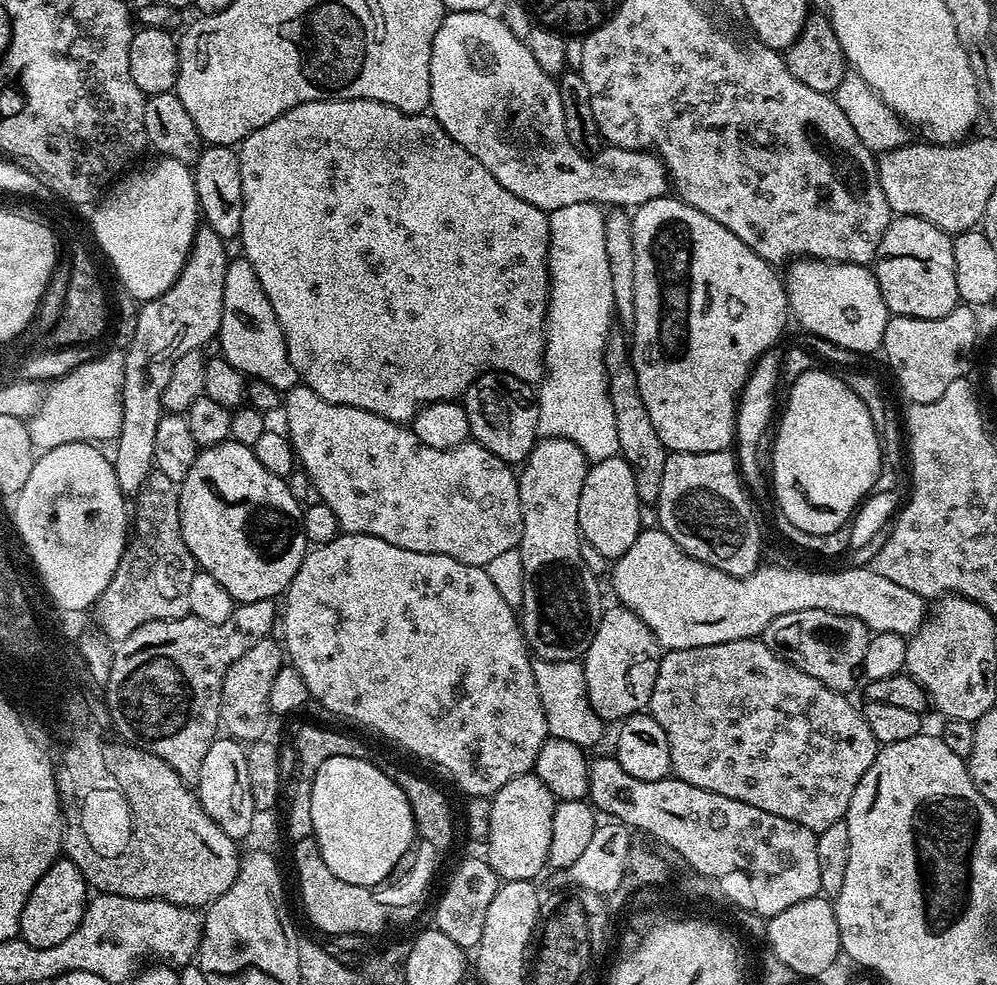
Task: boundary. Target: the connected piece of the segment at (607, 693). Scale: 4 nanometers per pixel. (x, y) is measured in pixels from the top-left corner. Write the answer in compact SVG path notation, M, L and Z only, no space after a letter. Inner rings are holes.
M623 606L615 607L609 607L600 615L594 638L582 657L588 701L594 714L598 714L605 722L622 722L628 716L635 716L636 713L647 709L650 694L654 690L654 678L658 678L658 666L662 655L661 646L654 638L650 626L646 626L646 622L642 622L642 618L638 618L638 614L634 614L630 609Z

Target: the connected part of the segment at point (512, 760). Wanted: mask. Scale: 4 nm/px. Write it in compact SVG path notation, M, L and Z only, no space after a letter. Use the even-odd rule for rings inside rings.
M336 534L333 540L317 548L316 545L309 547L305 552L302 566L298 566L298 574L294 574L288 591L282 597L282 628L283 624L282 647L291 667L302 674L302 682L306 682L306 690L313 701L317 700L326 711L336 716L345 716L356 724L373 728L378 735L393 740L398 747L445 768L452 775L453 782L464 791L465 797L491 798L498 789L506 786L506 782L510 782L510 778L529 775L535 769L538 750L542 750L544 741L549 739L548 723L542 710L542 698L538 698L530 649L524 641L517 609L508 604L502 594L498 594L494 582L490 582L487 567L458 562L446 554L402 550L402 546L390 546L390 542L382 542L382 538L366 534Z

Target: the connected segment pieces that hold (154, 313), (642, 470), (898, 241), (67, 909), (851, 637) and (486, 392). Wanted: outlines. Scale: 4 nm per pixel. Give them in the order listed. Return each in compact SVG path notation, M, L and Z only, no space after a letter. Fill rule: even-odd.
M197 227L194 242L174 286L158 298L139 305L132 341L124 352L122 382L122 430L116 436L116 456L111 457L118 486L126 494L139 492L146 478L154 471L154 437L164 408L166 382L170 370L182 354L203 349L207 340L215 341L222 322L222 289L226 283L226 266L230 259L229 245L214 230Z
M623 331L608 333L608 344L604 347L604 369L608 375L610 402L614 406L614 426L618 426L619 455L624 457L630 470L634 470L634 486L638 486L641 505L655 505L662 490L662 470L666 470L666 458L670 453L664 447L662 438L658 438L658 430L654 430L654 422L650 422L650 414L640 397L638 378L630 359L630 344Z
M897 215L876 251L874 275L889 313L910 318L942 318L961 303L954 278L953 237L918 216Z
M57 858L38 878L38 886L30 890L30 898L26 898L26 906L20 919L19 939L30 942L30 946L58 946L65 938L70 938L74 930L84 921L84 910L88 906L90 889L83 874L67 858Z
M811 608L774 618L774 622L766 626L762 639L766 646L770 646L770 650L774 650L774 654L796 664L798 670L810 674L810 678L818 678L818 682L830 686L836 692L848 694L856 684L856 676L858 680L870 633L858 618Z
M484 372L462 397L472 431L471 439L510 466L527 461L538 439L538 410L533 385L505 372Z

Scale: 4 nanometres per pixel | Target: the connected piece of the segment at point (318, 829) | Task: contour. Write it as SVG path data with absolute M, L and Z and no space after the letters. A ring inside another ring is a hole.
M335 756L322 762L307 797L312 815L312 835L316 837L322 858L326 858L326 866L330 866L330 870L338 874L342 882L350 882L354 886L385 883L395 873L392 871L396 863L407 854L408 847L410 852L417 839L416 823L406 794L402 794L400 787L391 780L383 767L379 768L370 761L368 758L359 760L353 756Z

